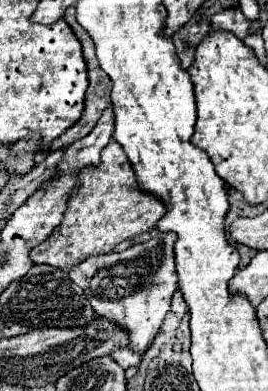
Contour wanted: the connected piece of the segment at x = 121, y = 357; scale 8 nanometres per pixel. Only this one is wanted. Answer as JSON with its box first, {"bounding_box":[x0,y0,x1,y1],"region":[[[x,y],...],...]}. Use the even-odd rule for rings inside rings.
{"bounding_box":[111,349,141,369],"region":[[[117,349],[117,351],[111,353],[111,357],[113,357],[123,369],[127,369],[127,367],[131,367],[131,365],[139,365],[139,361],[141,361],[141,355],[137,355],[137,353],[129,351],[129,349]]]}

